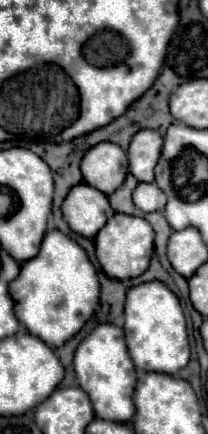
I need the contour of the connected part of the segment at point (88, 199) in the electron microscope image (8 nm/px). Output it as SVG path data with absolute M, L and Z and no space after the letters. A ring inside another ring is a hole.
M78 184L70 190L62 204L62 212L72 232L86 238L94 238L108 218L114 216L108 198L88 184Z

